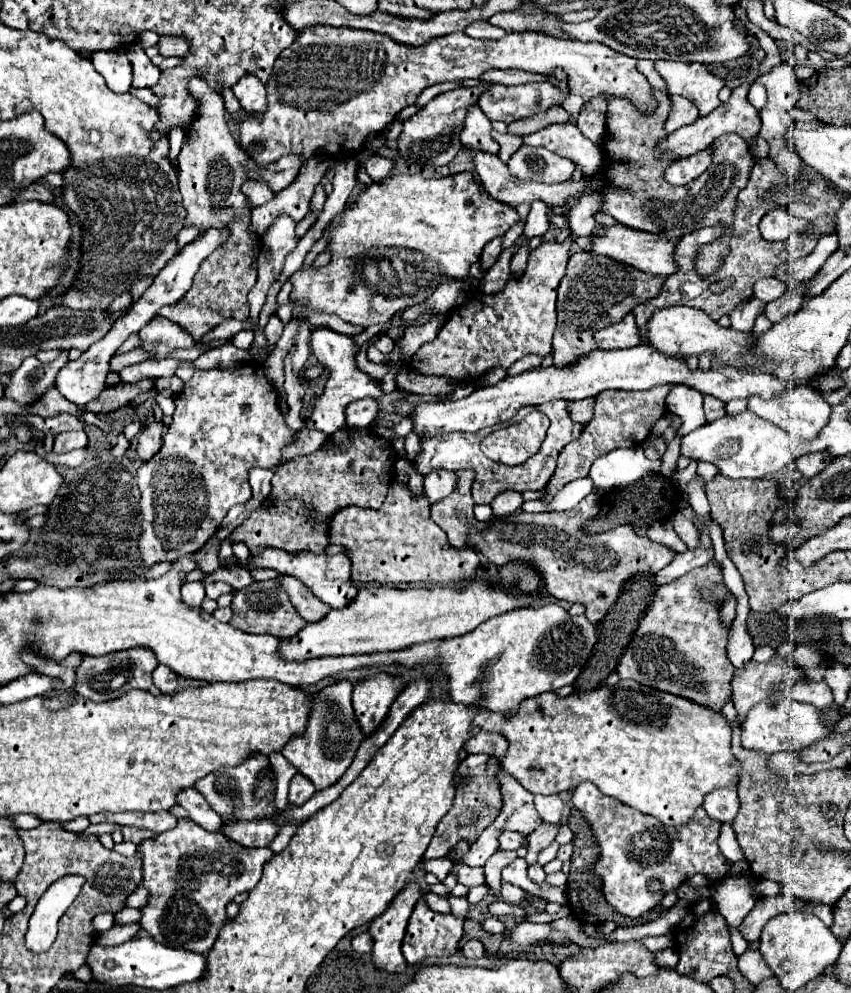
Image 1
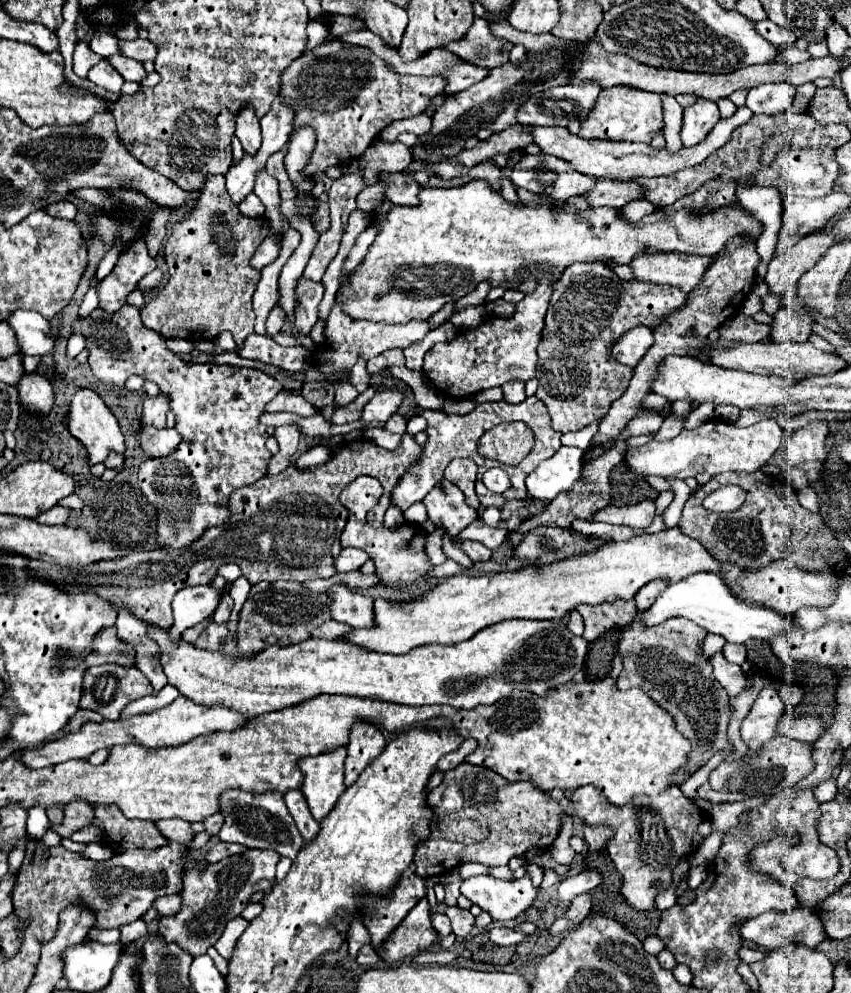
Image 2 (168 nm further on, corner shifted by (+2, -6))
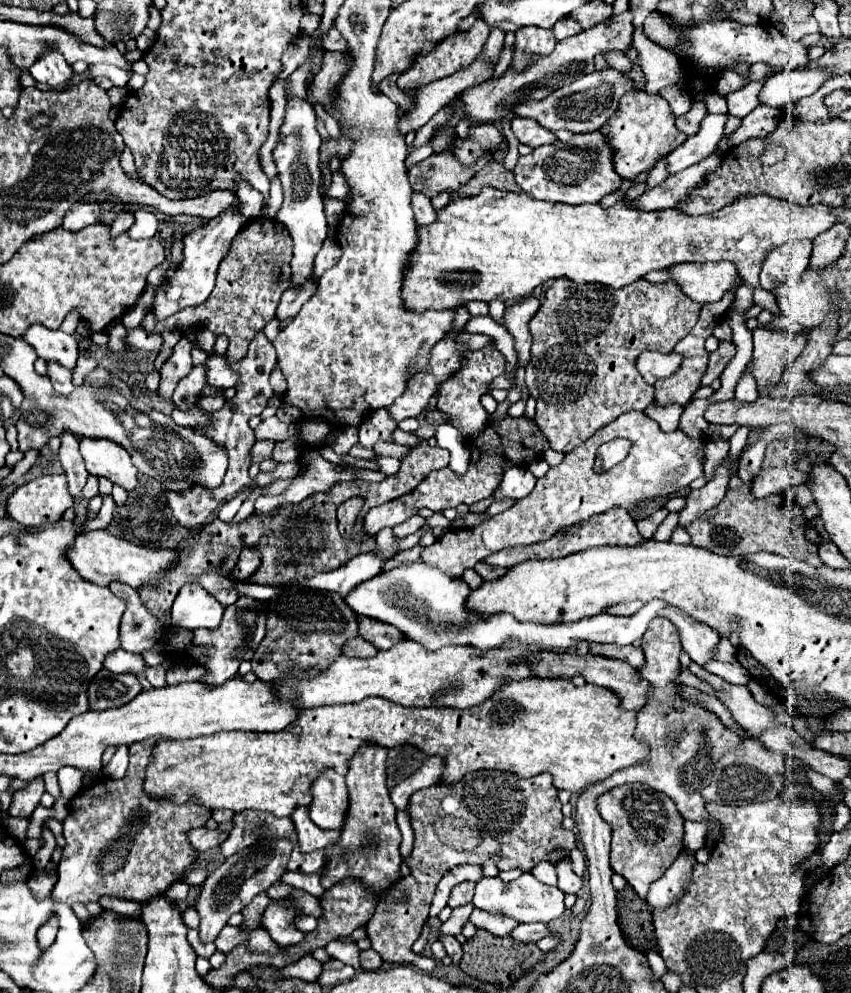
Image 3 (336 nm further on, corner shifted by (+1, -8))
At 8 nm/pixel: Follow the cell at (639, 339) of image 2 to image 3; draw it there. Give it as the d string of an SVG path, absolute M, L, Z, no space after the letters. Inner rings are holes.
M642 351L638 355L636 361L636 369L640 371L640 375L654 385L658 379L666 379L670 377L682 363L680 355L662 355L662 353L650 353L650 351Z

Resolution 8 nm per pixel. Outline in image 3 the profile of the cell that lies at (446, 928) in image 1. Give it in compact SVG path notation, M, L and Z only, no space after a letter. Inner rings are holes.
M474 771L466 773L458 783L438 783L426 789L416 791L410 797L410 819L414 829L414 849L404 859L404 863L410 867L410 875L404 877L404 881L398 881L394 885L398 891L406 893L406 899L398 901L396 897L386 895L378 901L376 913L366 925L368 939L372 941L372 949L380 953L380 957L386 963L407 963L417 968L431 972L436 967L436 961L425 956L418 956L412 951L412 943L418 939L424 921L429 918L429 909L432 903L432 895L436 891L438 881L456 865L474 863L482 865L492 857L492 853L500 853L498 869L522 869L532 871L542 859L550 863L558 863L560 859L566 859L570 851L576 847L576 835L562 827L562 803L558 801L558 791L552 785L550 773L542 773L530 779L520 779L512 773L502 771Z

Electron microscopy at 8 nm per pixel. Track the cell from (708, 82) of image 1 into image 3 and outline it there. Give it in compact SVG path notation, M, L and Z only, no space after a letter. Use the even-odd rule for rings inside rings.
M708 113L702 119L702 125L696 133L696 137L686 137L682 145L678 145L668 157L668 171L678 173L698 161L702 161L706 155L712 155L716 151L718 141L724 137L724 123L726 115L714 115Z

